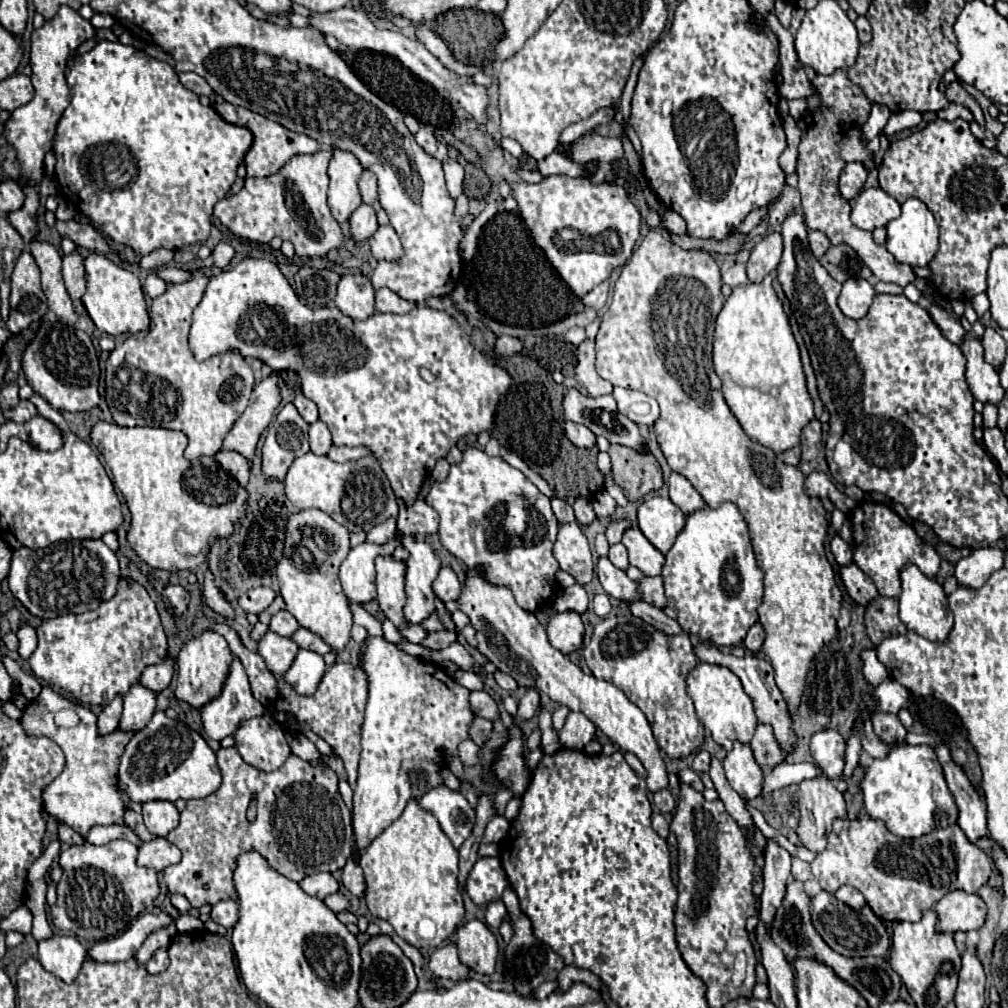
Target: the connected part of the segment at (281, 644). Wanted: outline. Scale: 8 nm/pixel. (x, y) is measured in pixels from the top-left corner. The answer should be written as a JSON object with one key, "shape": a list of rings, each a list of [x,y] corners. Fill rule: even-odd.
{"shape":[[[268,630],[258,642],[258,654],[264,658],[268,670],[274,676],[284,676],[284,672],[290,668],[292,660],[298,654],[298,646],[294,646],[292,638],[282,638]]]}

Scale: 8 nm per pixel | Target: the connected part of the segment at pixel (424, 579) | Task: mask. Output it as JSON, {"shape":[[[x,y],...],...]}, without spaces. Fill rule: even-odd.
{"shape":[[[402,536],[404,548],[410,552],[406,560],[406,594],[404,618],[408,624],[420,624],[434,612],[432,582],[438,576],[440,560],[426,542],[418,542],[414,536]]]}

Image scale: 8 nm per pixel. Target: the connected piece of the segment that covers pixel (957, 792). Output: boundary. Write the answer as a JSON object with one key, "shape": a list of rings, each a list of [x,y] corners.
{"shape":[[[942,740],[934,746],[934,752],[938,756],[938,762],[942,764],[946,784],[958,806],[958,826],[964,830],[970,842],[976,842],[976,838],[988,832],[986,830],[986,802],[978,796],[978,792],[966,778],[964,770],[952,762],[950,750]]]}

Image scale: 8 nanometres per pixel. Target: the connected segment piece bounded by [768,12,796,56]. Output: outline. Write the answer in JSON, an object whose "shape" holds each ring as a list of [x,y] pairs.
{"shape":[[[768,12],[768,26],[770,26],[770,30],[772,30],[772,32],[778,36],[778,40],[780,40],[780,56],[796,56],[792,34],[790,34],[786,28],[782,28],[782,24],[778,22],[778,18],[776,18],[774,12]]]}

